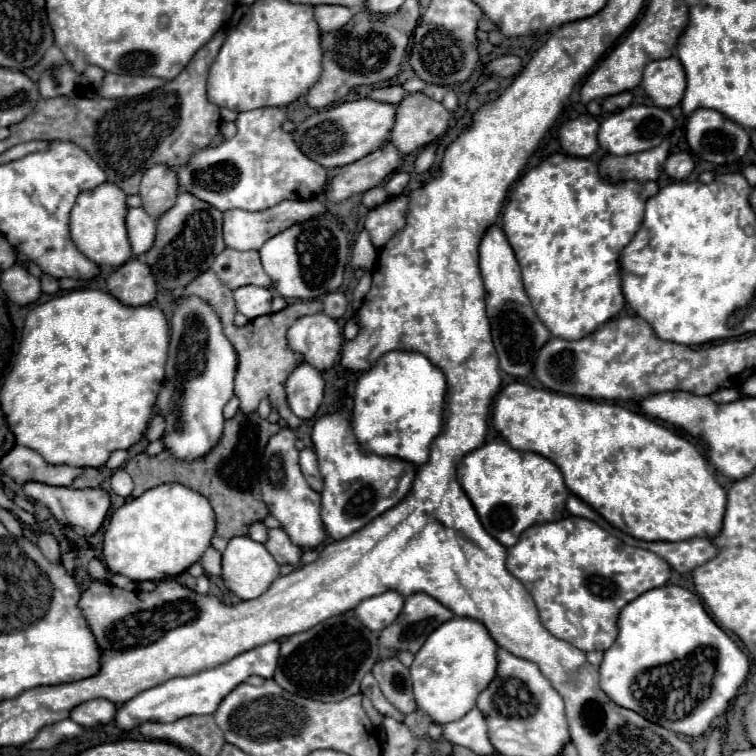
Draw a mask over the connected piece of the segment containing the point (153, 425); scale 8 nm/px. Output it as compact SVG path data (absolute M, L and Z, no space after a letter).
M156 415L156 417L150 421L150 425L148 425L146 439L152 443L152 441L160 439L160 437L162 437L162 433L164 433L164 419L162 419L160 415Z

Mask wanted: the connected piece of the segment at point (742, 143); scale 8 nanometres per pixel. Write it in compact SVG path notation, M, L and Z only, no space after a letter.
M712 109L694 111L686 121L686 139L692 151L710 163L734 163L750 147L748 133Z

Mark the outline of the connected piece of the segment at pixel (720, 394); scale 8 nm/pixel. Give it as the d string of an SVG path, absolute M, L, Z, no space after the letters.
M720 389L720 391L714 391L710 397L712 397L716 403L730 403L730 401L734 401L736 397L740 397L740 393L738 393L736 389Z

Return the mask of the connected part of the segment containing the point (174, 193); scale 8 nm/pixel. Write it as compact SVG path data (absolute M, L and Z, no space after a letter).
M164 165L150 167L142 177L138 195L142 199L142 209L148 211L148 215L152 217L160 217L176 203L178 197L176 173Z

